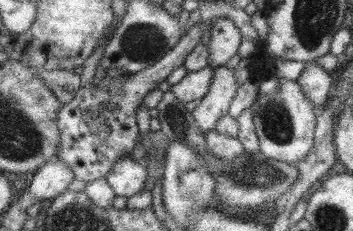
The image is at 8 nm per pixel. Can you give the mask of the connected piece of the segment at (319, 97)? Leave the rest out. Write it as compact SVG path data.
M309 62L305 64L296 81L303 91L303 96L312 104L312 107L317 112L323 110L333 83L329 72L315 62Z

